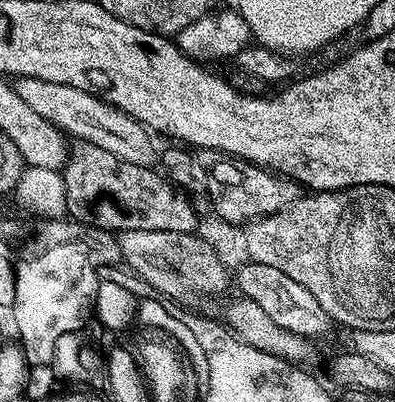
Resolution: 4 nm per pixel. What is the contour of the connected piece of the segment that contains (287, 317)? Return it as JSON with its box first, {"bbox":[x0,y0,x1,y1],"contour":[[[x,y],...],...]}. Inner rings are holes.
{"bbox":[233,261,333,340],"contour":[[[246,261],[237,272],[234,273],[233,280],[237,282],[238,293],[242,297],[253,300],[259,308],[268,313],[269,318],[275,324],[285,328],[286,331],[301,335],[308,340],[325,335],[330,328],[333,328],[331,317],[325,312],[321,304],[314,299],[313,294],[307,288],[298,284],[297,280],[292,280],[285,272],[278,271],[272,265],[257,264],[253,261]]]}

